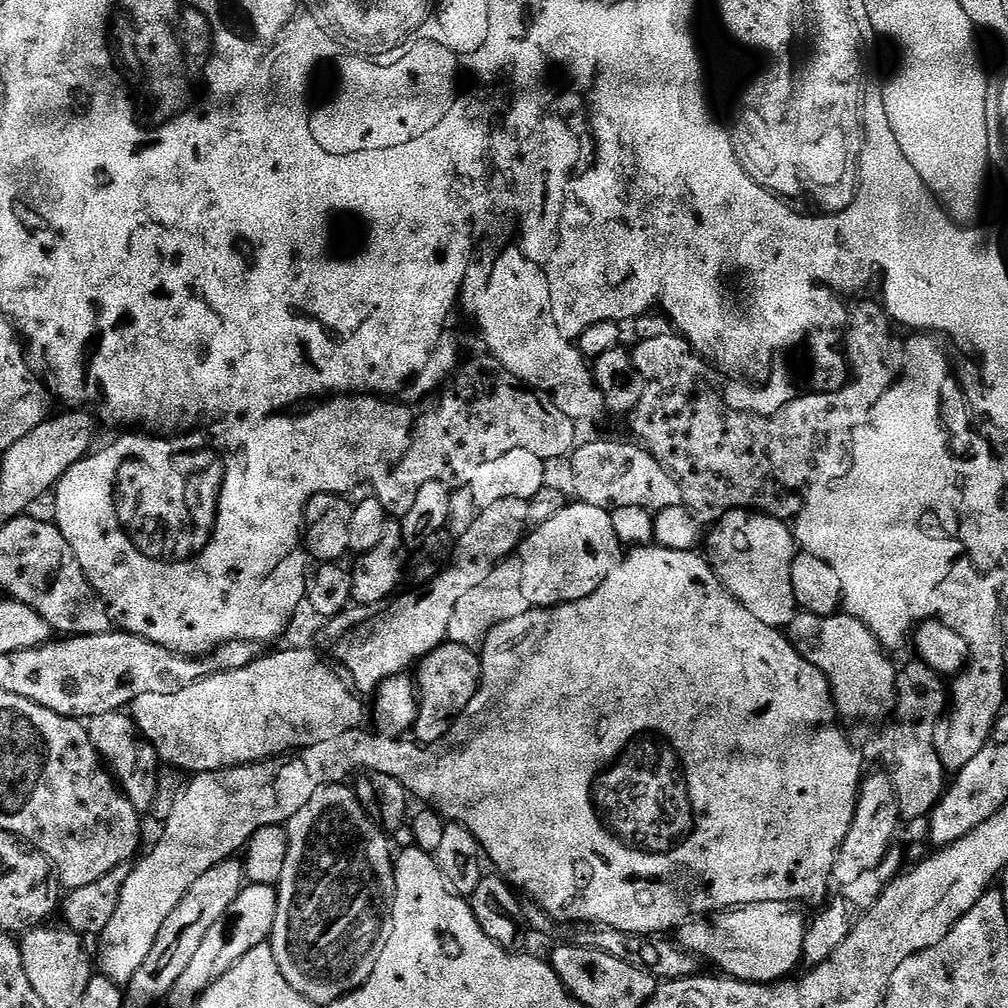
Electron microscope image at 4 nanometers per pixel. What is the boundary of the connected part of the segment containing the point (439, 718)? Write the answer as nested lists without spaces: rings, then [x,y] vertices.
[[[445,642],[439,644],[429,656],[419,661],[415,672],[414,681],[415,691],[418,693],[418,707],[414,736],[419,743],[433,744],[449,735],[456,719],[464,713],[466,706],[470,706],[474,694],[479,690],[480,657],[473,649]]]

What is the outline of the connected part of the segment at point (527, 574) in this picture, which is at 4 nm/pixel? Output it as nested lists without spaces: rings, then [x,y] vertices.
[[[584,501],[560,509],[521,541],[522,598],[529,607],[550,608],[580,601],[594,592],[613,573],[624,557],[611,513]]]

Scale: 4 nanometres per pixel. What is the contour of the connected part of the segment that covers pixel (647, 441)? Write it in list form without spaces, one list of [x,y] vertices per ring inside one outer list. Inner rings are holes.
[[[675,334],[652,336],[649,340],[642,341],[637,348],[631,349],[632,360],[644,380],[642,398],[638,402],[638,406],[633,408],[630,413],[632,432],[637,436],[633,437],[638,441],[640,447],[645,448],[660,463],[661,469],[665,473],[672,472],[673,478],[680,483],[680,492],[684,495],[683,503],[687,505],[689,511],[701,525],[711,526],[728,512],[741,510],[764,512],[767,516],[773,516],[785,522],[791,521],[800,512],[800,507],[803,505],[800,503],[800,496],[804,496],[804,488],[808,488],[808,484],[816,484],[816,480],[832,480],[832,476],[840,476],[840,472],[844,472],[844,444],[848,444],[848,428],[852,428],[852,424],[856,424],[856,420],[860,420],[860,416],[864,416],[864,412],[868,412],[868,404],[872,404],[872,400],[876,400],[876,396],[864,396],[864,384],[860,384],[860,372],[856,372],[856,384],[852,384],[852,388],[844,388],[844,392],[836,392],[836,396],[812,396],[812,400],[803,400],[799,404],[792,405],[792,408],[781,413],[780,416],[776,416],[773,420],[747,419],[745,416],[724,414],[720,400],[717,400],[715,393],[712,393],[712,384],[708,384],[708,368],[703,368],[699,360],[693,359],[687,350],[685,339]],[[791,433],[796,433],[796,440],[788,440]]]

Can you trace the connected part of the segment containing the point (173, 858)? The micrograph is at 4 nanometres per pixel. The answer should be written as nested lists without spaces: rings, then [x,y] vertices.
[[[361,726],[330,738],[328,742],[318,742],[315,746],[297,749],[293,753],[273,757],[270,760],[224,768],[222,771],[197,773],[181,798],[175,802],[162,836],[152,852],[138,864],[131,865],[126,886],[122,886],[122,898],[118,898],[118,906],[114,910],[114,915],[110,917],[106,930],[99,934],[100,945],[97,946],[96,952],[94,948],[94,964],[99,975],[106,977],[107,980],[113,980],[115,984],[127,986],[130,978],[138,974],[138,966],[142,966],[142,962],[146,962],[147,956],[150,955],[150,950],[158,939],[158,933],[162,930],[162,922],[166,922],[166,918],[174,914],[174,906],[178,906],[178,902],[186,898],[190,886],[194,886],[194,882],[198,882],[198,878],[218,862],[235,857],[238,850],[243,851],[258,829],[286,824],[290,817],[310,802],[310,798],[318,789],[330,784],[343,783],[352,772],[364,768],[374,774],[382,773],[389,776],[392,772],[400,772],[400,768],[388,768],[388,764],[384,764],[384,760],[388,760],[388,748],[384,748],[384,752],[376,748],[376,740],[381,740],[382,737],[379,732],[368,731]]]

